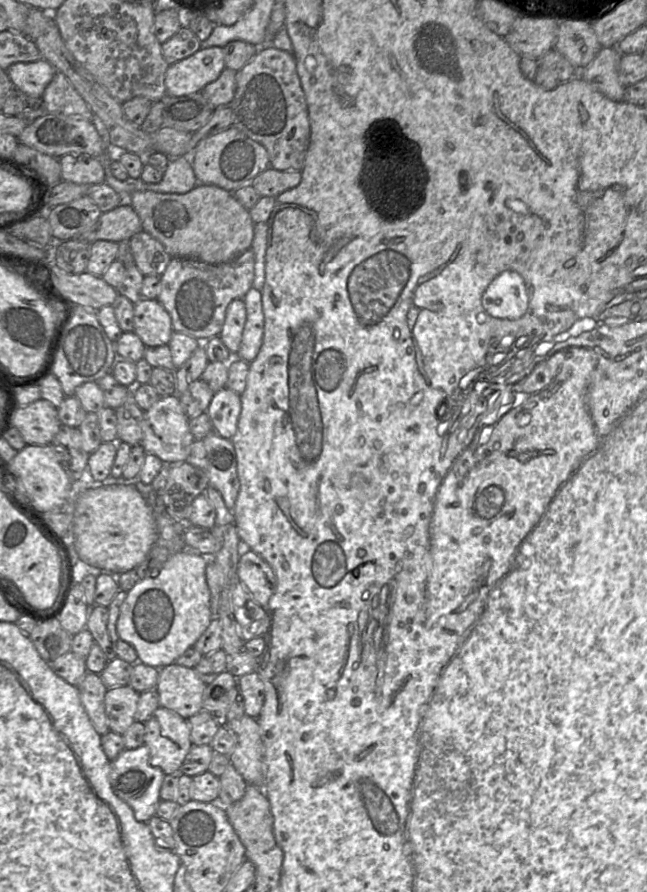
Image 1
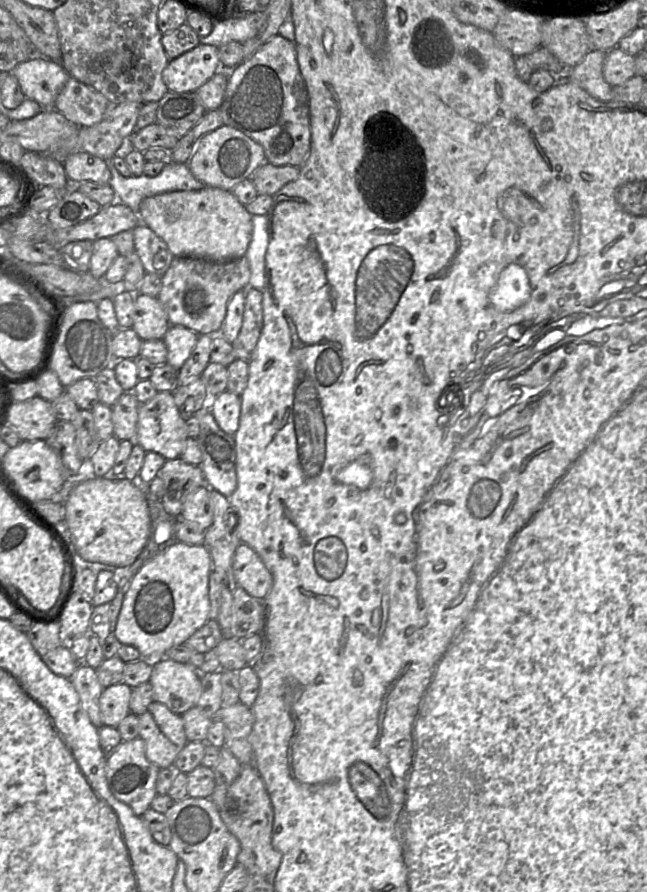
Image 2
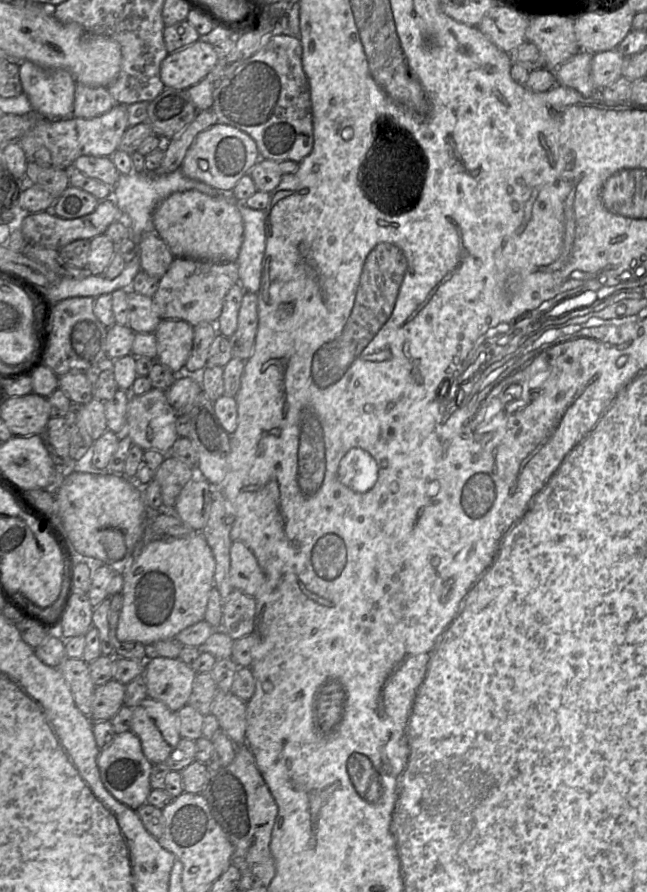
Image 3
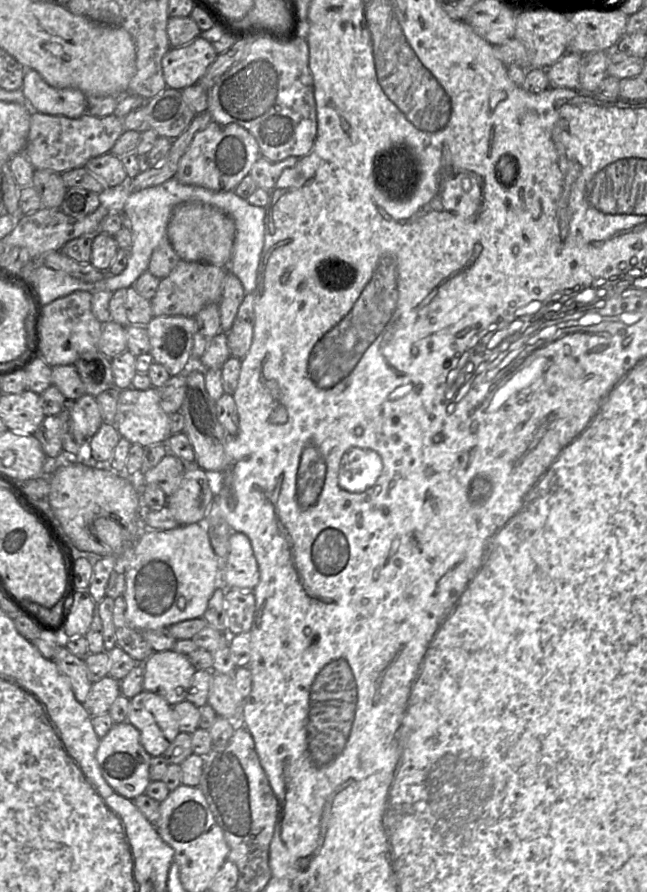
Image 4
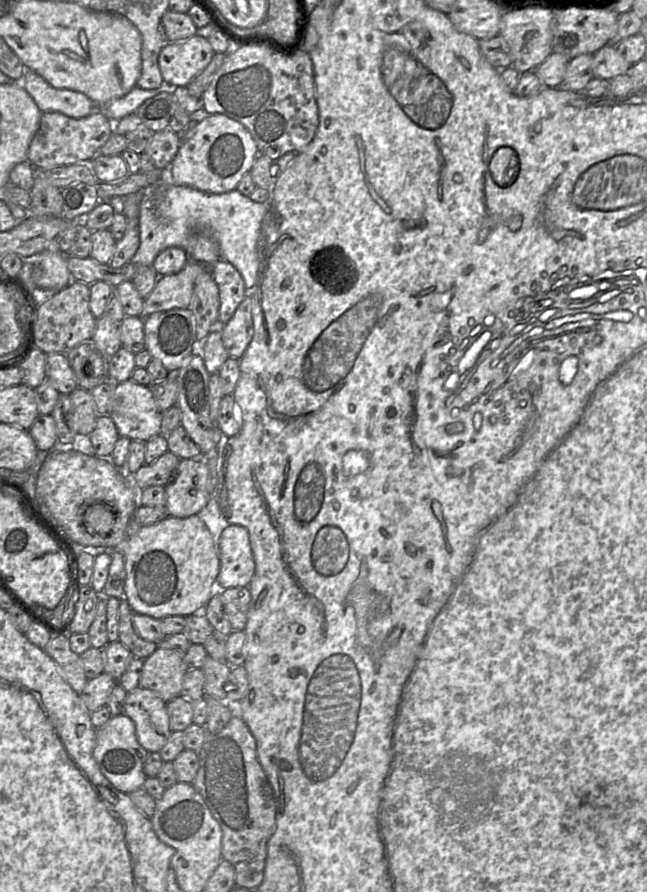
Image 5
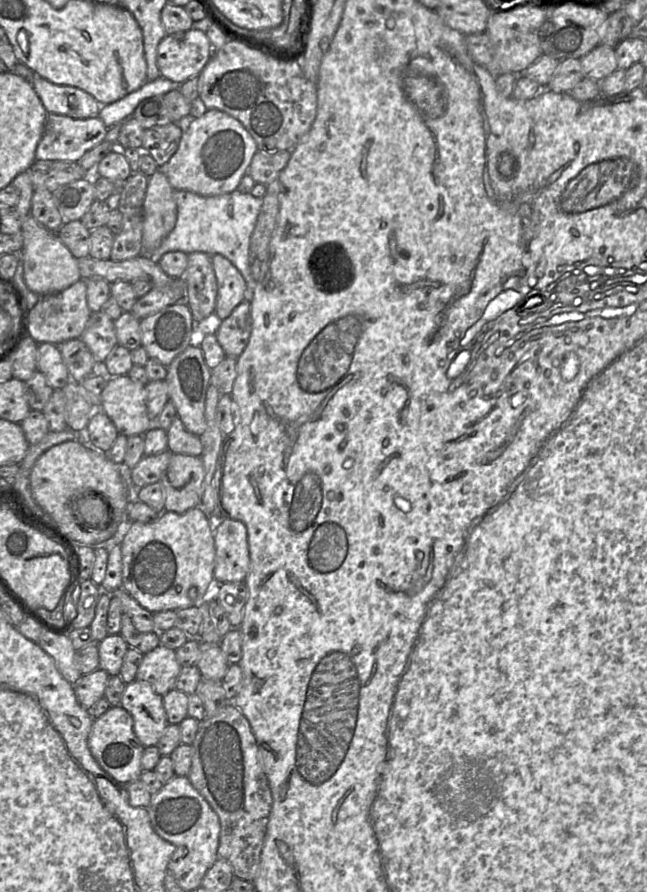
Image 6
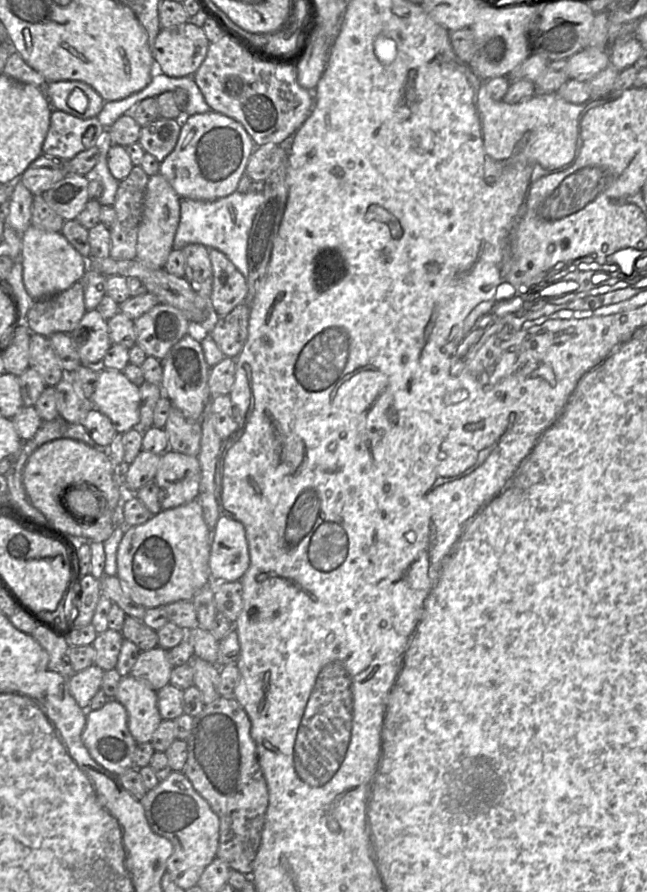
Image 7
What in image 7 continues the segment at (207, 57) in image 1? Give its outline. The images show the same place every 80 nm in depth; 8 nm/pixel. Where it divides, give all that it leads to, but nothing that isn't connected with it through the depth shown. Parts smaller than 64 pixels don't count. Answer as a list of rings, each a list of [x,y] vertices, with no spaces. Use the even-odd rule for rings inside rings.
[[[189,21],[162,28],[152,50],[156,70],[169,77],[193,76],[206,58],[209,44],[203,28]]]

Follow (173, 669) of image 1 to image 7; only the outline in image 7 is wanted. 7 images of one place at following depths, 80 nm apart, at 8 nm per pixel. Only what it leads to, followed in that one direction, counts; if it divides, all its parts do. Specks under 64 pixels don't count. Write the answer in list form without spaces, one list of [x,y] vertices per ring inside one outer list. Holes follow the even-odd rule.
[[[156,646],[147,651],[140,652],[130,675],[143,680],[155,691],[170,683],[173,665],[169,660],[168,651]]]

